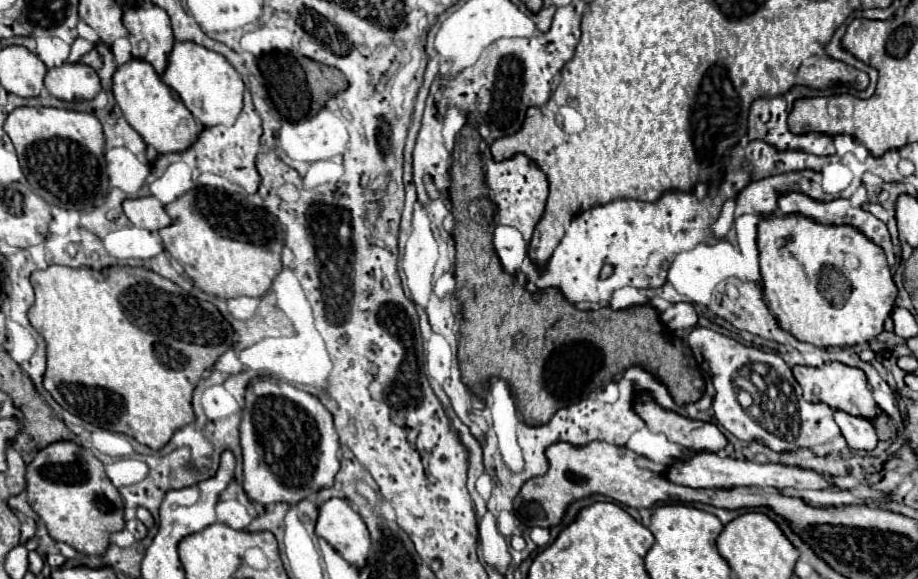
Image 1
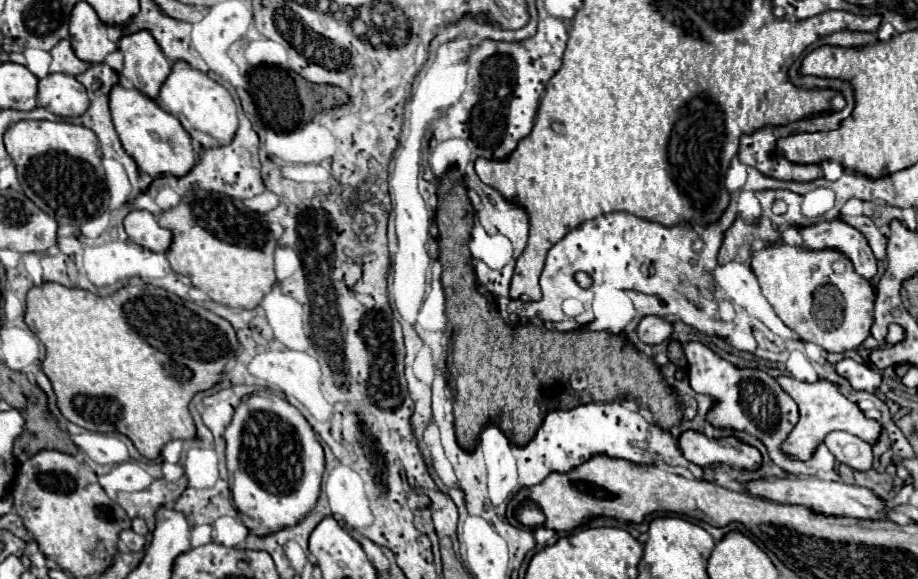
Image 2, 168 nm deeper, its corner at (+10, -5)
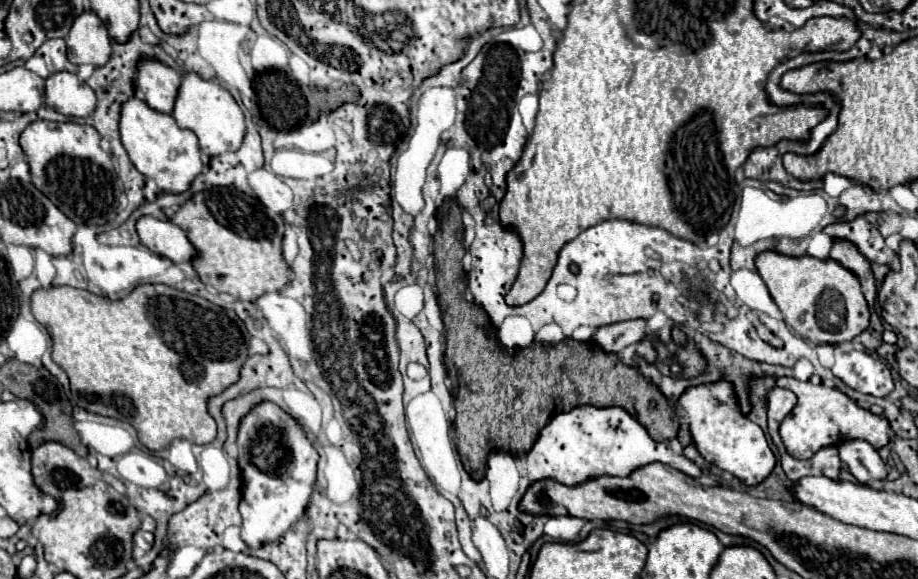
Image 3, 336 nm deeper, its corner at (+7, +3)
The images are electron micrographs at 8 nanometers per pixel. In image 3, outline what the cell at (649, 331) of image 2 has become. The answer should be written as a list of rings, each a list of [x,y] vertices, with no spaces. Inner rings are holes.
[[[643,318],[609,324],[609,326],[599,328],[591,336],[591,342],[601,346],[605,352],[621,352],[625,346],[641,342],[647,336],[645,330],[647,330],[647,320],[643,320]]]

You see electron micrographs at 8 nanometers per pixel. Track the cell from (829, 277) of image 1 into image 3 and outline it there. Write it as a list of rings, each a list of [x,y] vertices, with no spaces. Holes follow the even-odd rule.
[[[765,250],[755,260],[757,272],[777,302],[787,326],[815,344],[839,344],[853,340],[869,328],[871,310],[861,292],[861,284],[853,272],[837,260],[819,260],[813,256],[785,256]]]

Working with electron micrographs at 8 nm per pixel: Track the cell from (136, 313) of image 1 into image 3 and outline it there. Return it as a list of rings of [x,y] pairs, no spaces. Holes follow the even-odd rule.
[[[141,284],[137,286],[129,296],[125,296],[123,300],[109,300],[103,296],[95,296],[89,290],[77,290],[71,286],[51,286],[51,288],[39,288],[33,292],[31,296],[31,310],[33,316],[37,318],[37,322],[41,322],[47,332],[51,334],[53,340],[53,360],[67,372],[69,382],[71,382],[71,394],[73,400],[79,408],[99,414],[99,416],[107,416],[107,418],[115,418],[121,422],[129,422],[137,434],[143,446],[147,446],[151,452],[163,450],[171,444],[171,440],[175,438],[185,438],[193,444],[209,444],[213,442],[215,434],[217,434],[217,426],[215,420],[207,414],[207,398],[213,394],[223,392],[229,384],[233,384],[239,376],[239,368],[243,366],[245,358],[247,358],[247,340],[249,340],[249,332],[245,330],[245,324],[241,322],[241,318],[233,312],[233,310],[225,310],[215,306],[213,302],[169,288],[165,284]]]

